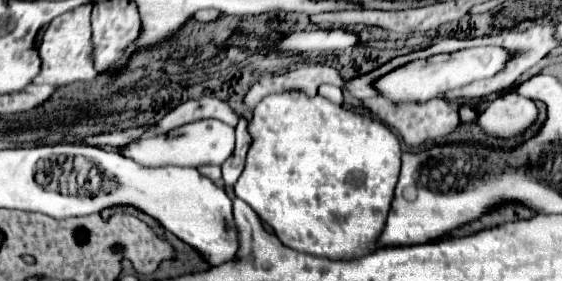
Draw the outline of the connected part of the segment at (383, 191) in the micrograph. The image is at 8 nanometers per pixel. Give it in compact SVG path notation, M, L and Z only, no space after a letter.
M293 91L293 95L277 95L277 93L267 95L253 109L253 117L249 119L247 131L253 137L253 141L251 141L251 147L249 147L249 153L247 153L245 171L241 173L239 181L235 183L235 195L239 199L243 199L245 203L249 203L249 207L267 225L273 227L275 235L279 237L279 241L283 245L287 245L295 251L301 251L301 253L309 253L309 255L317 255L317 257L329 257L329 259L355 259L355 257L363 257L363 255L375 251L375 243L377 243L377 237L383 231L387 211L389 211L389 205L391 205L391 199L393 199L393 189L397 185L399 167L401 167L401 141L383 121L367 117L367 115L359 115L351 109L345 109L343 105L335 105L321 95L309 97L303 91Z

